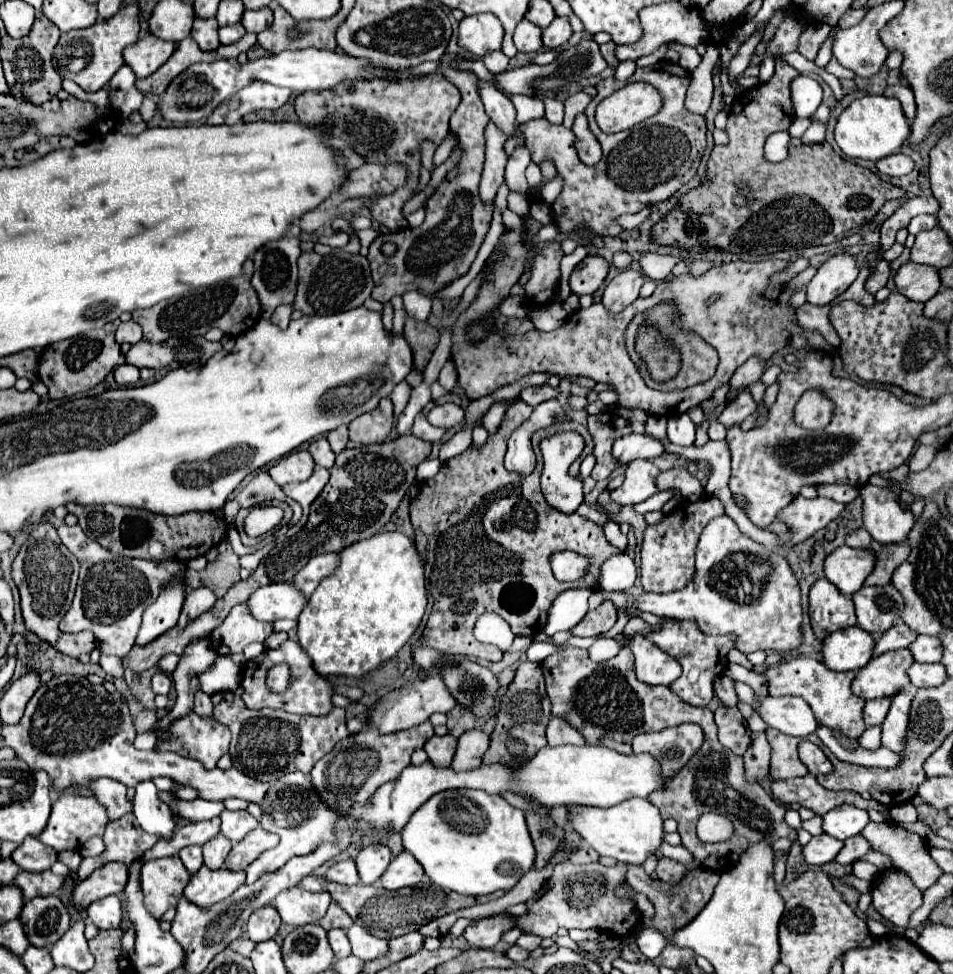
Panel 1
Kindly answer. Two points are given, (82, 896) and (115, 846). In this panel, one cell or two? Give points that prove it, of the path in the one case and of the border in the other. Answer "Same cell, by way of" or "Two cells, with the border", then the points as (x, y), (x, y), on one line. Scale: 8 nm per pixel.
Two cells, with the border (78, 882), (85, 880), (92, 872), (95, 872), (108, 862), (116, 861), (117, 863), (129, 865)

